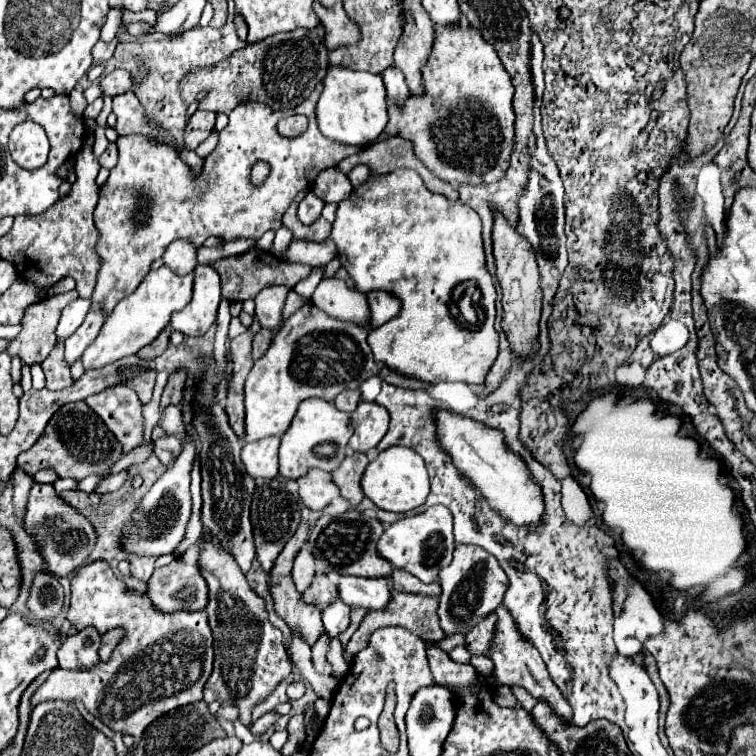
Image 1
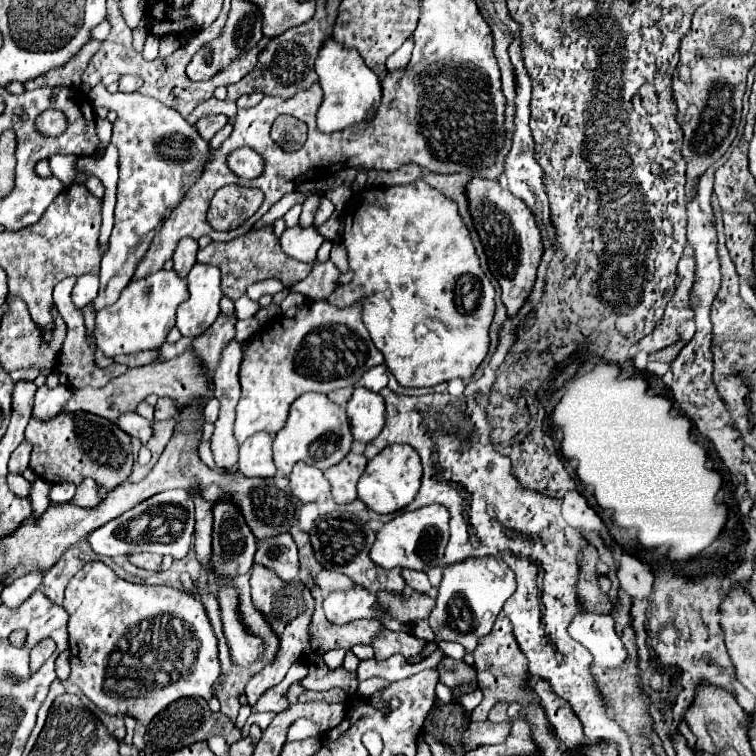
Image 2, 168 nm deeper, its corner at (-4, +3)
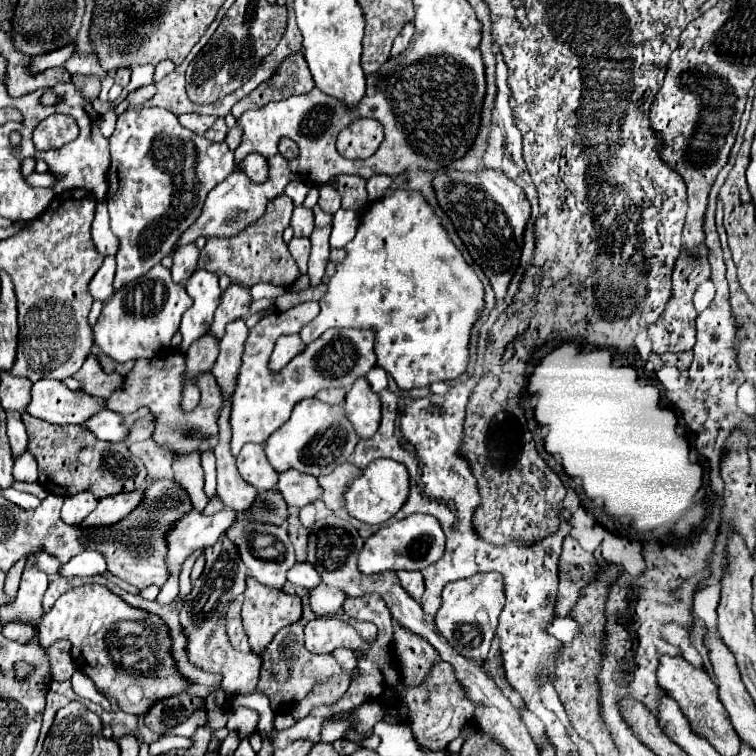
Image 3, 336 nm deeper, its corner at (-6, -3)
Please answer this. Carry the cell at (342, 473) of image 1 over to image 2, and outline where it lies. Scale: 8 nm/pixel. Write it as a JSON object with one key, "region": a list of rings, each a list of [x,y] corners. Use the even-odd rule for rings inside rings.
{"region":[[[349,452],[339,464],[331,466],[325,472],[325,478],[331,482],[331,492],[335,502],[347,504],[357,498],[357,480],[363,474],[367,458],[363,454]]]}

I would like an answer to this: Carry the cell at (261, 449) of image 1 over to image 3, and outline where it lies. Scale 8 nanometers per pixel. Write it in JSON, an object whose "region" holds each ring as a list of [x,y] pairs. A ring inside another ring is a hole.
{"region":[[[245,444],[237,456],[237,470],[241,478],[257,490],[271,490],[277,484],[277,472],[265,458],[261,444]]]}

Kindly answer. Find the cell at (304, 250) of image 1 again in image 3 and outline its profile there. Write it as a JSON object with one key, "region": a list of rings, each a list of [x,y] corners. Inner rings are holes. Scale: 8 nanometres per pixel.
{"region":[[[293,237],[288,244],[288,249],[295,260],[300,272],[307,273],[311,243],[308,237]]]}

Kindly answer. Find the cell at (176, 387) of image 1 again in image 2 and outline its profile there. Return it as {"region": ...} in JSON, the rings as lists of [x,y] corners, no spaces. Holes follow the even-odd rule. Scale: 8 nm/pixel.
{"region":[[[159,398],[155,404],[155,420],[167,420],[177,414],[177,406],[173,398]]]}

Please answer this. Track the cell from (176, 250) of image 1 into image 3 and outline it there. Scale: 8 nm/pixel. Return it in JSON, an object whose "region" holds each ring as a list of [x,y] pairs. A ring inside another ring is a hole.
{"region":[[[185,244],[177,248],[173,252],[173,266],[171,266],[173,280],[185,284],[197,270],[197,258],[199,258],[199,248],[195,244]]]}

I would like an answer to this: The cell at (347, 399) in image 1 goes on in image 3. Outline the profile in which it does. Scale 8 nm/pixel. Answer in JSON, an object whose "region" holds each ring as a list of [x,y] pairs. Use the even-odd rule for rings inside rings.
{"region":[[[337,388],[321,390],[315,394],[315,398],[321,402],[327,402],[327,404],[341,404],[345,400],[345,390],[337,390]]]}

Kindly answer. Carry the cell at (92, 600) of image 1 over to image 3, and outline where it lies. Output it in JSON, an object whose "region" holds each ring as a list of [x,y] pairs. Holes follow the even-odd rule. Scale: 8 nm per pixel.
{"region":[[[85,584],[65,592],[39,624],[39,640],[67,638],[73,644],[73,660],[97,686],[101,694],[113,698],[119,710],[141,716],[147,714],[159,696],[175,696],[189,682],[183,680],[169,654],[169,634],[161,618],[131,608],[119,596],[99,584]]]}

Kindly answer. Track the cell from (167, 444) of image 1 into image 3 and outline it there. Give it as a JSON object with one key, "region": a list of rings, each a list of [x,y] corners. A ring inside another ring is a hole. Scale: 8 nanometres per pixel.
{"region":[[[97,412],[91,416],[83,426],[97,436],[97,440],[107,440],[107,442],[121,442],[123,436],[127,436],[127,426],[123,424],[123,416],[115,416],[113,412]]]}

